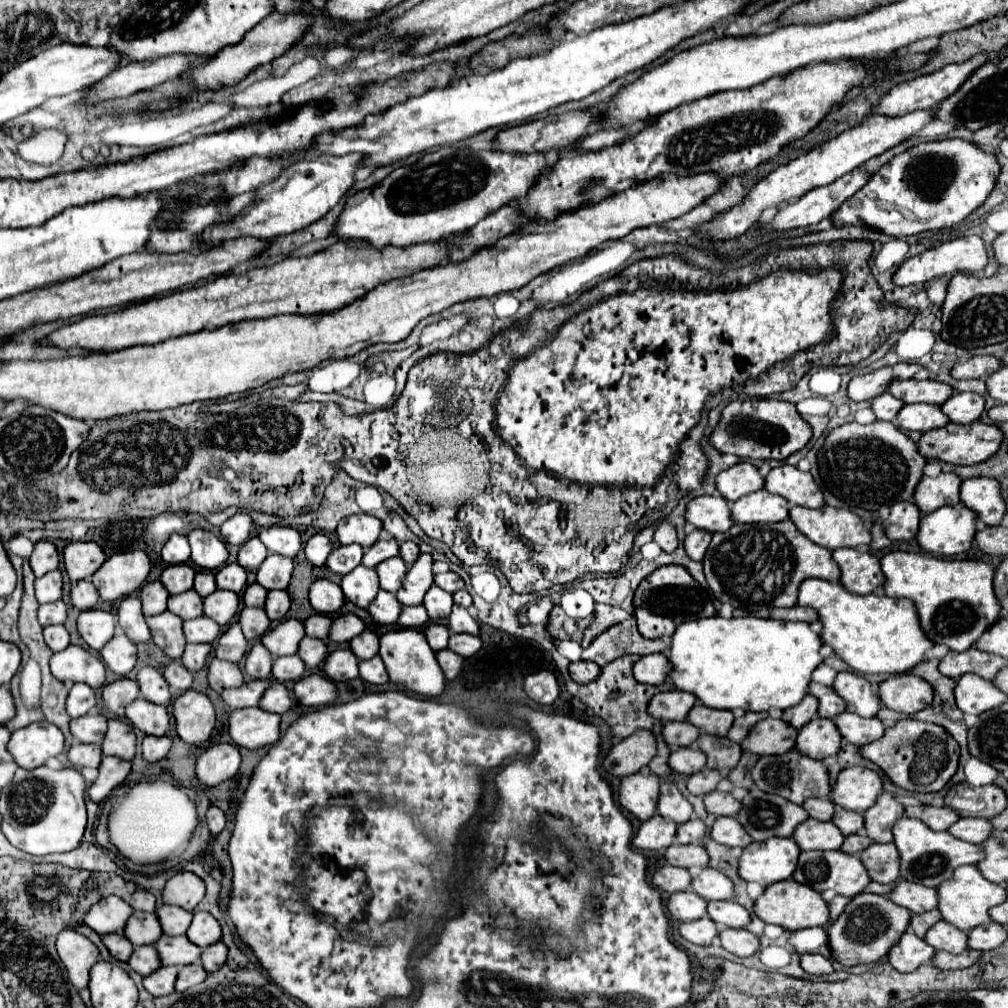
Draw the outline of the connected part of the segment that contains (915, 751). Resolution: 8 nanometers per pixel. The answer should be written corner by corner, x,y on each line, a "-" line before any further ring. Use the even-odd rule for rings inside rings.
901,719
887,727
881,739
859,747
859,753
883,769
897,787
919,793
941,791
955,775
959,761
959,745
943,727
915,719

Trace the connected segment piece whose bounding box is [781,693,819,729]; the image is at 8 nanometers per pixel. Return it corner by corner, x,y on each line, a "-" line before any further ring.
807,693
807,697
805,699
801,699
795,707
789,707
789,709
785,709
783,711
783,715
781,715
781,719
785,721
785,723
789,723
789,725
793,725
795,729
801,729
805,723
809,723
811,721
811,717
815,717
817,715
817,699
813,697
813,695
809,695

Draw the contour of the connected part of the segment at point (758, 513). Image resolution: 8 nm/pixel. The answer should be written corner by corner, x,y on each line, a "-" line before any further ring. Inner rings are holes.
765,489
749,493
731,505
733,523
771,523
789,515
789,503

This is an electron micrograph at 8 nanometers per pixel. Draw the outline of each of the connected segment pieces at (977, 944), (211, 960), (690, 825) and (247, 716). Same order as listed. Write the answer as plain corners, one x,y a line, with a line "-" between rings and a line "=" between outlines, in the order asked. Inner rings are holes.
995,921
975,927
967,933
967,947
975,951
991,951
999,947
1007,939
1007,929
1003,925
995,925
=
221,941
205,947
201,953
201,965
207,973
217,971
225,963
225,959
227,959
227,947
=
695,817
677,827
677,841
683,845
685,843
699,843
703,835
705,835
705,823
=
259,707
237,709
229,713
229,737
237,747
257,749
273,745
279,739
281,717
273,713
263,713

